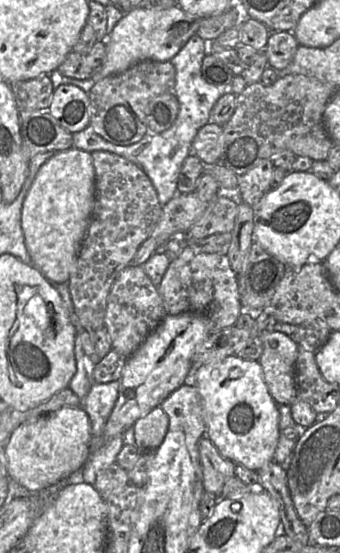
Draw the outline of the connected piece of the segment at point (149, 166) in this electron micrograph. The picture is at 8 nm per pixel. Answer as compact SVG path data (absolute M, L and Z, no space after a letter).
M193 35L170 60L175 68L174 93L179 101L179 113L173 125L158 134L147 133L139 142L129 146L113 144L98 135L91 126L73 134L73 147L92 153L102 150L122 156L138 165L151 180L163 206L177 194L177 182L184 160L192 153L192 143L199 129L209 123L216 101L230 92L230 85L215 86L205 81L201 66L206 56L206 41Z

